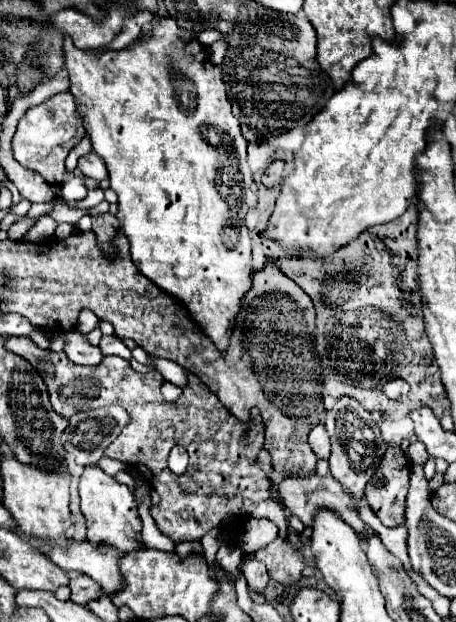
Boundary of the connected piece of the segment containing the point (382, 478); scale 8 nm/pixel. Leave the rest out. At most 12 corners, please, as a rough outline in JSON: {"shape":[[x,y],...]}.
{"shape":[[387,452],[365,488],[383,526],[401,526],[409,460]]}

